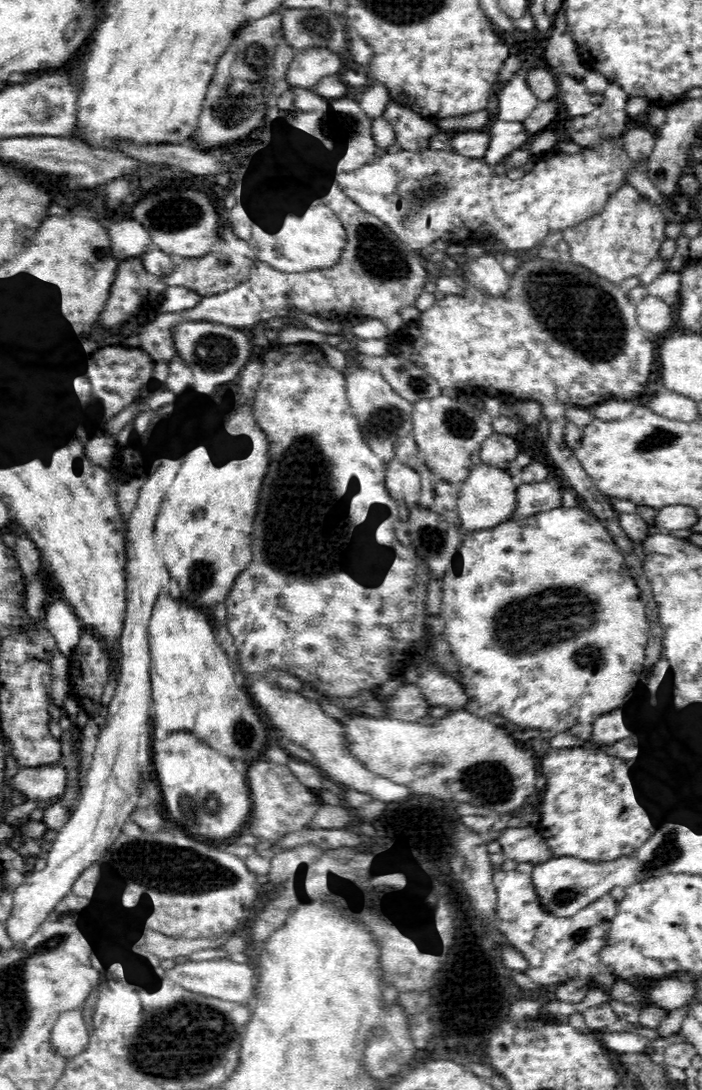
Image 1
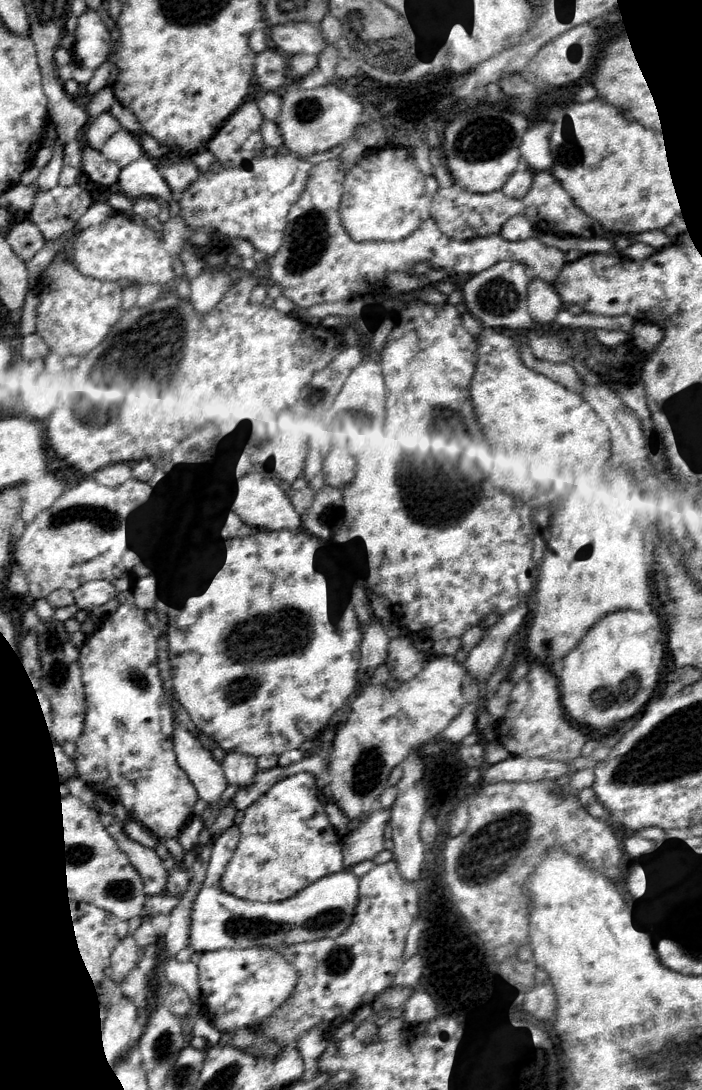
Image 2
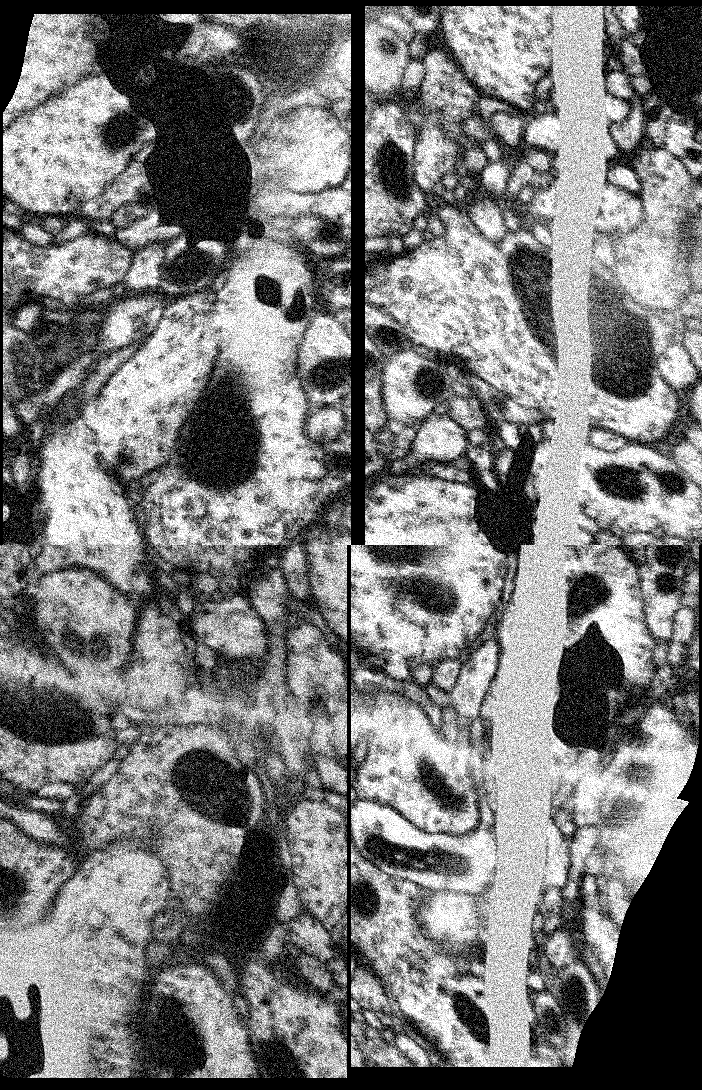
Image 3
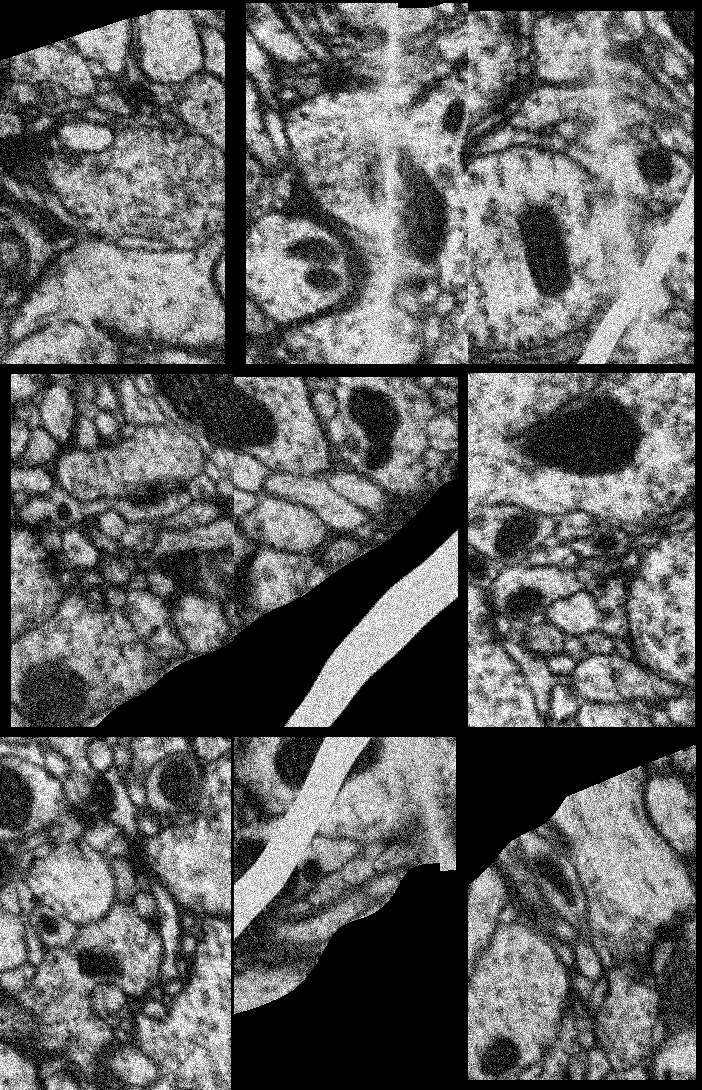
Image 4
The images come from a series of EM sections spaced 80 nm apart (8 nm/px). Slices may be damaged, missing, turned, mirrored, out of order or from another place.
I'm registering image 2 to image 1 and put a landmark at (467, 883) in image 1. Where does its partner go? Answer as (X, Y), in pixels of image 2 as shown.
(422, 857)

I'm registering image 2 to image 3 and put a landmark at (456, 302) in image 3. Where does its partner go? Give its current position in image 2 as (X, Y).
(251, 361)

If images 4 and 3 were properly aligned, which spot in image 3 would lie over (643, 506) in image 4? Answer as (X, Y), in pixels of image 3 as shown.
(299, 489)

